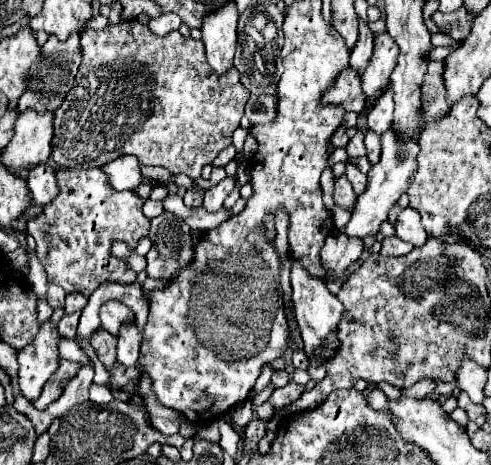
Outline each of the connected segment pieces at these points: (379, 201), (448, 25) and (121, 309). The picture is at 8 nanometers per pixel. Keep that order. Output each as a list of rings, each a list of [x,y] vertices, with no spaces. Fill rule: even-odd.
[[[387,130],[381,136],[381,148],[383,148],[381,160],[375,166],[371,166],[367,188],[357,198],[353,216],[347,222],[347,226],[345,226],[345,234],[351,236],[351,238],[365,238],[365,236],[379,234],[379,226],[389,218],[389,210],[395,206],[395,202],[399,200],[399,196],[406,193],[411,180],[413,180],[413,176],[415,176],[415,172],[417,172],[417,162],[415,162],[417,152],[411,152],[411,146],[407,146],[405,160],[399,160],[399,144],[397,144],[395,134],[391,130]]]
[[[459,8],[457,12],[451,14],[443,14],[443,12],[435,12],[431,16],[431,20],[435,22],[435,26],[439,28],[439,32],[451,36],[453,40],[463,40],[473,24],[473,16],[465,12],[465,8]]]
[[[111,300],[111,302],[103,304],[103,308],[101,308],[101,324],[113,336],[119,334],[119,328],[123,324],[133,324],[133,322],[135,322],[135,314],[125,304],[121,304],[117,300]]]

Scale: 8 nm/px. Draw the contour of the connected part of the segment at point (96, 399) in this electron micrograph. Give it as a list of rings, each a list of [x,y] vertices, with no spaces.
[[[93,384],[93,386],[91,386],[91,396],[89,396],[89,400],[91,400],[93,404],[107,404],[107,402],[113,400],[113,392],[111,392],[109,386]]]

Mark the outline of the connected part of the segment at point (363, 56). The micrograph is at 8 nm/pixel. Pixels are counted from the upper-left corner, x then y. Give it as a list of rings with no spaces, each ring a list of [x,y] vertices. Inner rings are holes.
[[[359,22],[359,40],[355,44],[355,48],[351,50],[351,62],[349,66],[355,68],[355,72],[363,72],[363,68],[367,68],[367,60],[371,60],[371,52],[375,46],[375,34],[367,28],[367,22]]]

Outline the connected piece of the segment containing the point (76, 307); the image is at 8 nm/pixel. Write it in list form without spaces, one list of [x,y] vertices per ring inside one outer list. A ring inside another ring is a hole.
[[[73,292],[73,294],[67,294],[67,300],[65,300],[65,314],[73,314],[73,312],[81,312],[87,304],[87,296],[79,294],[79,292]]]

